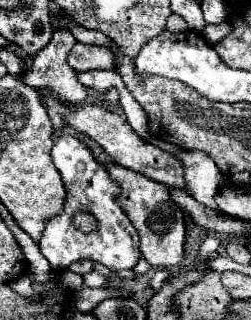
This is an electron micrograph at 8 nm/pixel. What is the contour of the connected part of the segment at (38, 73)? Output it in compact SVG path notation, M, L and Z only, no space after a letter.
M57 28L57 30L53 32L53 38L51 38L49 46L43 48L41 52L37 52L37 56L33 58L31 68L29 68L23 76L19 76L19 80L25 82L25 84L29 84L29 86L33 86L33 88L41 88L41 86L49 88L49 90L55 94L55 98L59 98L61 102L81 104L81 102L85 100L85 96L87 96L87 88L79 82L77 72L75 72L75 70L69 66L69 62L67 62L69 50L71 50L75 44L77 44L77 40L75 40L75 36L73 36L67 28Z

